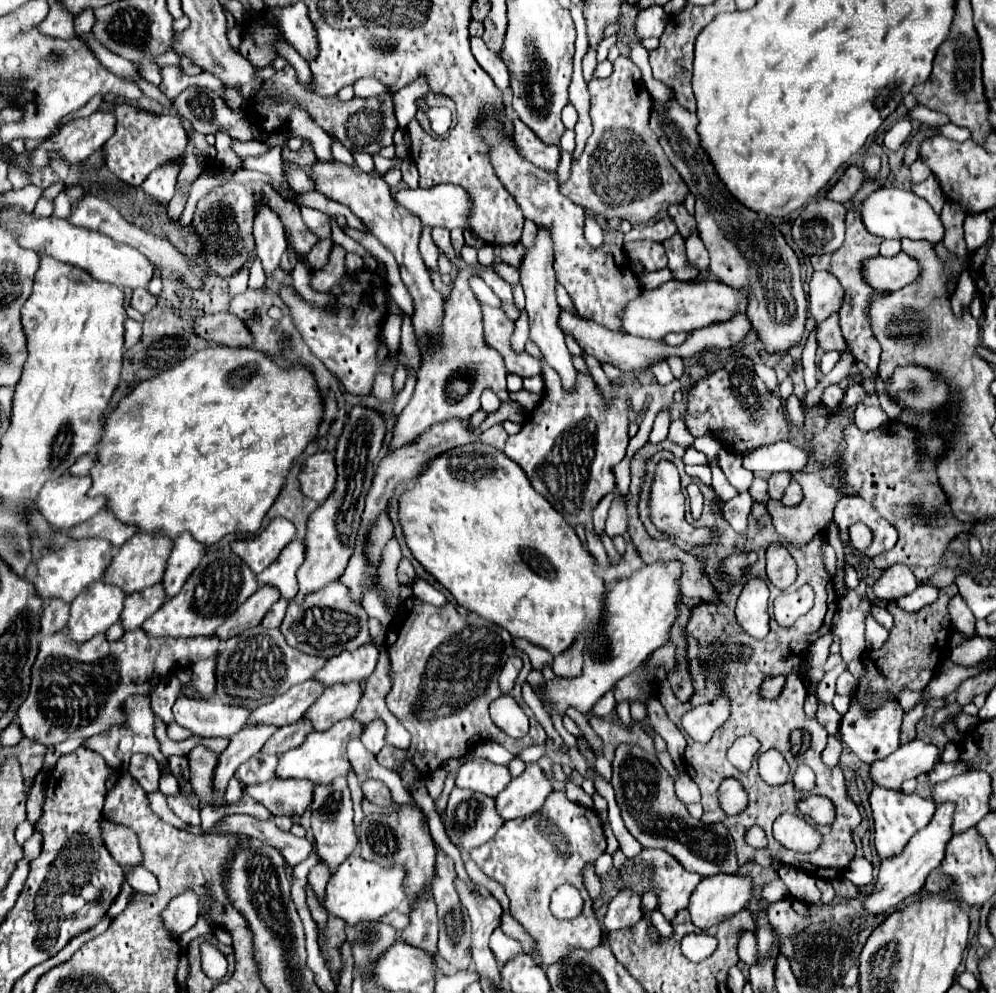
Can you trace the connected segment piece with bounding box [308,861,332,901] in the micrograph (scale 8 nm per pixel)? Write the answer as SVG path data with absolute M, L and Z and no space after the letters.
M320 861L316 867L312 867L312 871L310 871L310 875L308 875L308 881L312 883L318 901L324 899L324 887L326 887L326 883L328 883L330 877L332 877L332 873L330 873L330 869L326 867L326 863Z

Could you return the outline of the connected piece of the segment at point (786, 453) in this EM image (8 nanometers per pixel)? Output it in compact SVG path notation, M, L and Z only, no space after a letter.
M780 441L776 445L762 447L744 455L744 467L750 469L755 477L767 480L770 475L779 471L804 471L810 461L812 449L808 451L793 447L789 441Z

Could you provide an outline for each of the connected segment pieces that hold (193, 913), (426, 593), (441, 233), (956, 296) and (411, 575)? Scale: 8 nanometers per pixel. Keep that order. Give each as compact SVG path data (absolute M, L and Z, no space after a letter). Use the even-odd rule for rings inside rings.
M184 891L180 895L176 895L166 911L162 911L162 925L164 929L170 933L172 939L180 939L180 935L184 931L188 931L196 919L198 919L198 895L194 891Z
M418 579L418 581L414 583L414 597L422 599L422 601L426 601L426 603L430 603L430 605L436 605L436 607L444 607L444 605L448 603L448 599L444 597L444 593L436 591L436 589L434 589L428 581L424 581L424 579Z
M434 227L432 229L432 239L436 243L436 247L446 253L448 257L454 257L454 247L450 243L450 231L448 229L442 229L442 227Z
M962 271L955 292L952 295L952 311L956 315L962 315L962 309L968 307L970 301L974 299L974 293L976 293L976 287L974 287L974 281L972 281L970 273Z
M402 559L400 565L398 565L398 579L402 585L410 585L414 579L416 579L416 573L414 573L414 567L408 559Z

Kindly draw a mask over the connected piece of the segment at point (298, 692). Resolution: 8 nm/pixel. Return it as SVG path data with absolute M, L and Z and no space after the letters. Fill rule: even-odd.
M312 679L296 687L290 687L284 695L276 697L272 703L254 709L246 725L274 725L274 727L292 725L298 719L302 719L304 711L322 695L322 691L324 687L320 687L320 683Z

